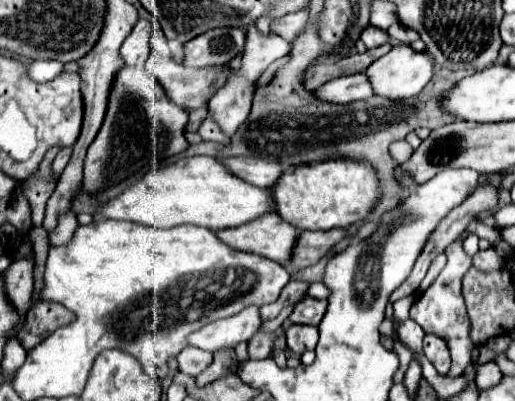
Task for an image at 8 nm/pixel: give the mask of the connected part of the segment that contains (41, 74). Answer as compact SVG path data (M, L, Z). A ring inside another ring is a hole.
M31 61L27 75L35 83L45 83L49 79L55 79L61 73L61 67L61 61Z

